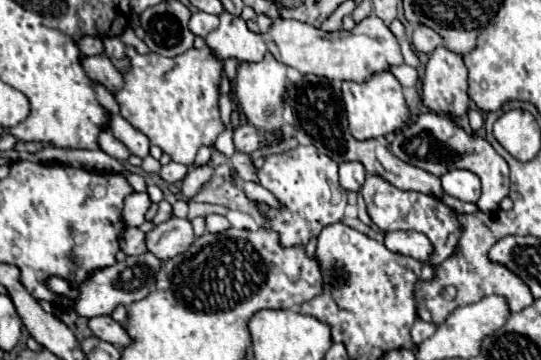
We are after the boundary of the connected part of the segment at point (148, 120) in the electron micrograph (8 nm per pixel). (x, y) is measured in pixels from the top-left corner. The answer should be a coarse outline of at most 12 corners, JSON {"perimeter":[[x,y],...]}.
{"perimeter":[[125,48],[120,115],[192,165],[224,131],[222,61]]}

